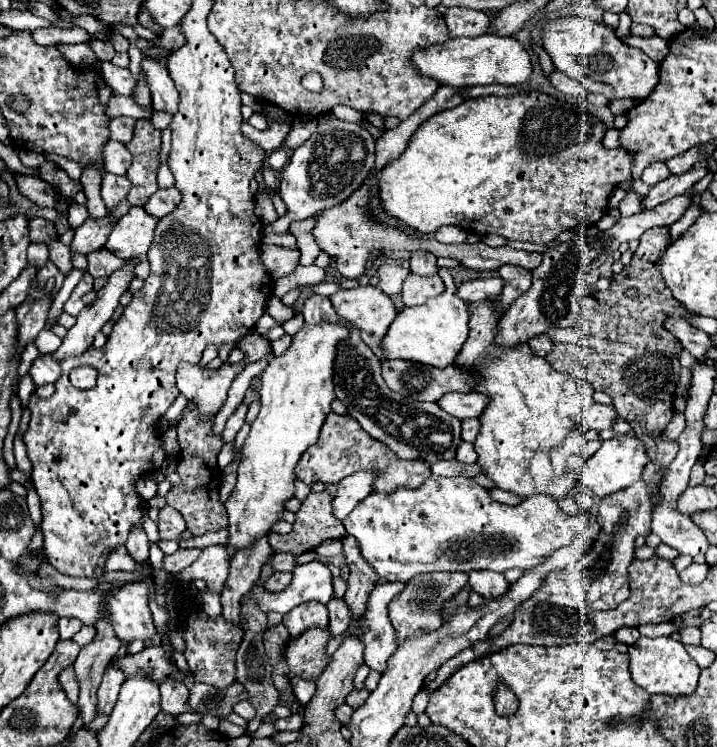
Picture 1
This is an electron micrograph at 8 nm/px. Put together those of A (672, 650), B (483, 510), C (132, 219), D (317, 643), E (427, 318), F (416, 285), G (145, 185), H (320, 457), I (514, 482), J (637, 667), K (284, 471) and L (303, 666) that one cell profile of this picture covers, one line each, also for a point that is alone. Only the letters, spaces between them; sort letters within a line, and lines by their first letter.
A J
B
C
D L
E
F
G
H
I
K

